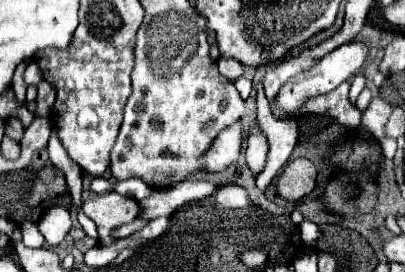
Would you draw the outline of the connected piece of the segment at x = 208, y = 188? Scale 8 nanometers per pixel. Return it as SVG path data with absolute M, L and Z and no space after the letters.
M185 179L179 181L161 193L155 193L147 197L145 201L139 201L139 217L143 219L155 219L161 215L171 215L175 209L179 209L183 203L205 199L213 195L219 189L219 185L203 179Z

